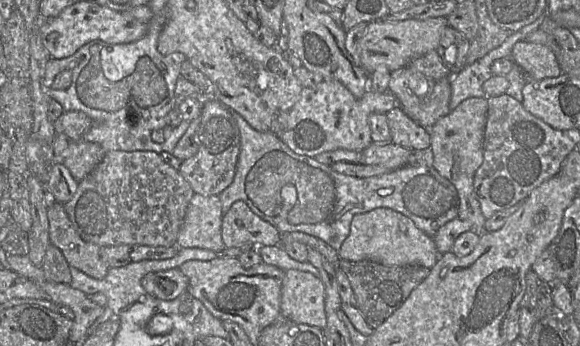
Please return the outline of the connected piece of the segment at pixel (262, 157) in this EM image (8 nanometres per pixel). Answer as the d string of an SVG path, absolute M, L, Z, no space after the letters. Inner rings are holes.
M231 110L231 113L238 125L240 132L240 152L238 156L238 161L236 164L236 171L232 183L219 194L219 199L221 201L222 207L222 217L230 209L232 204L236 201L243 201L251 209L251 211L259 216L264 221L269 222L275 228L279 230L280 233L286 232L303 232L308 235L317 237L327 243L330 247L338 251L347 238L350 232L350 223L353 217L357 214L362 214L369 212L376 208L389 208L394 211L397 211L404 216L408 217L414 225L425 234L430 237L434 234L447 222L458 218L458 207L459 207L459 197L457 190L453 184L448 181L446 178L442 177L432 166L429 160L429 163L415 163L412 165L406 165L402 168L391 170L388 173L382 174L380 176L367 177L367 178L358 178L353 176L344 175L338 172L335 172L331 169L329 165L325 165L316 161L313 157L299 155L292 151L280 138L272 133L271 131L260 132L253 129L248 122L237 112Z

